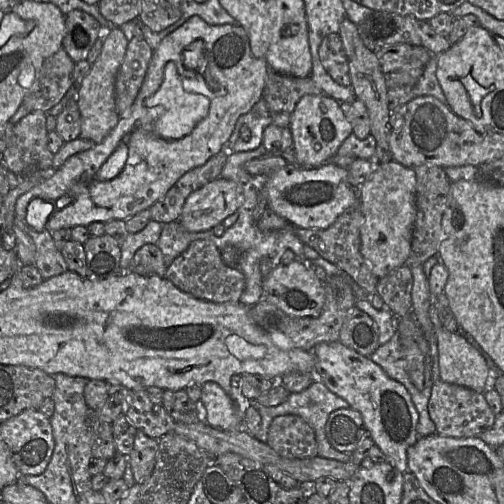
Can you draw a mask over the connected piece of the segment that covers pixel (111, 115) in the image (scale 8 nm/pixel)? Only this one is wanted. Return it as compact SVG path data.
M119 27L112 28L106 35L99 57L91 65L90 71L84 77L76 95L81 115L79 138L99 143L117 125L120 116L116 112L115 103L116 76L124 60L128 42L128 39Z

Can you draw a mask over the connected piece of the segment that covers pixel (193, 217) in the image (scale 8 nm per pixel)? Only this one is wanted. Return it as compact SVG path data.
M218 177L187 197L178 222L188 232L211 230L237 212L242 202L242 188L232 180Z

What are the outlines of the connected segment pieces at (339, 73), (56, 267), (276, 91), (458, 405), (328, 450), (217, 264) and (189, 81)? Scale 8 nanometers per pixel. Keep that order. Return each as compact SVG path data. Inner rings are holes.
M338 33L329 34L322 40L318 54L322 66L336 83L351 86L349 62Z
M30 227L28 233L36 246L35 266L44 280L68 271L63 255L54 244L52 233L48 232L46 228L34 230Z
M268 67L263 98L271 117L271 123L280 127L289 127L297 102L305 95L319 94L323 92L310 77L282 75Z
M441 379L432 385L428 412L438 435L461 439L479 437L493 426L496 417L485 399L484 392L446 383Z
M313 381L308 388L299 392L291 393L289 397L281 404L277 406L263 406L255 401L252 401L256 409L259 411L262 424L259 431L254 435L256 439L261 442L267 442L268 432L273 419L281 415L297 415L305 420L315 431L316 442L318 447L318 456L326 459L338 460L341 462L350 462L352 461L352 454L340 452L336 450L328 441L326 437L326 423L329 415L340 408L349 408L349 403L343 398L337 396L332 391L330 391L325 384L321 381Z
M209 240L193 241L168 266L165 278L181 291L214 303L236 303L245 288L245 277L237 266L224 263L220 250Z
M183 57L185 69L182 74L179 74L174 64L168 64L165 67L165 78L162 80L160 87L145 100L147 107L164 107L153 126L155 134L164 139L175 140L184 137L192 130L192 121L189 121L189 118L204 118L209 112L210 94L205 84L201 82L207 81L207 57L204 77L194 71L196 69L196 66L194 66L195 59L191 59L192 57L187 58L187 60ZM188 64L190 64L190 68L187 67ZM202 94L209 99L205 99Z

